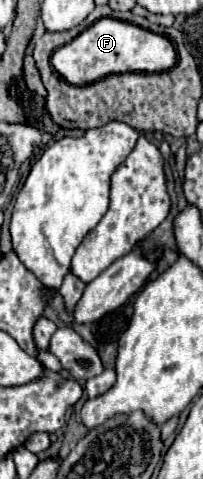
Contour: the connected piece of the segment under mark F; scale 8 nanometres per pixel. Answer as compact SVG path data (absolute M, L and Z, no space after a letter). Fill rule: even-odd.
M100 18L70 44L58 48L50 58L52 68L72 86L86 86L110 74L164 72L176 64L176 50L166 36L148 32L136 24L116 18Z

